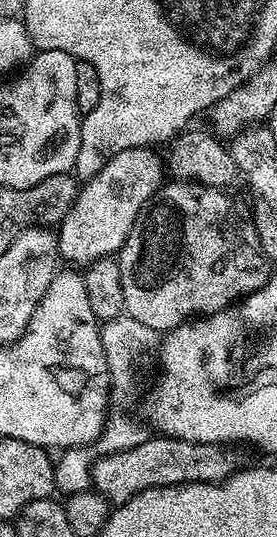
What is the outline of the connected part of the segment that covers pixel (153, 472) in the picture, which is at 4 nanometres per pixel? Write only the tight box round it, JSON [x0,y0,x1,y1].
[92,436,239,507]

